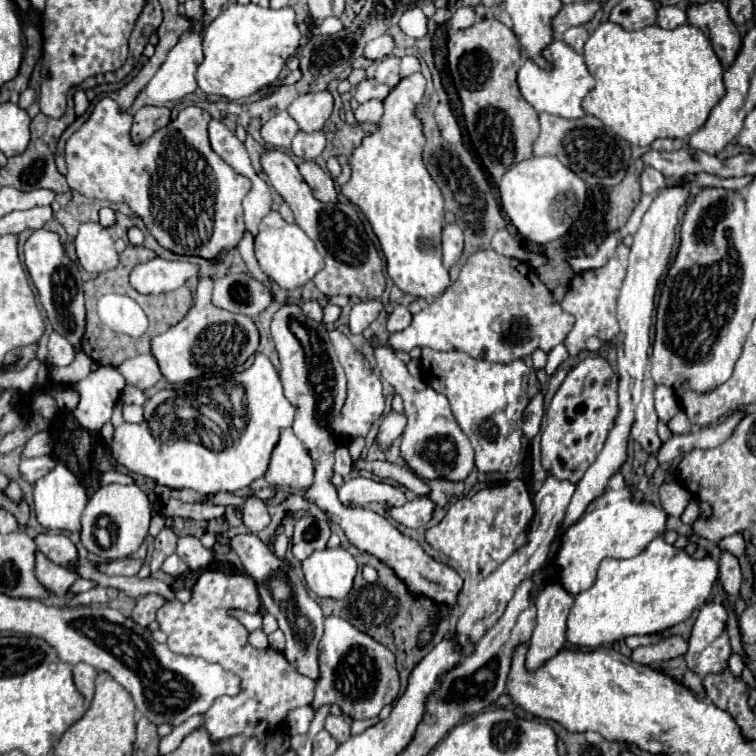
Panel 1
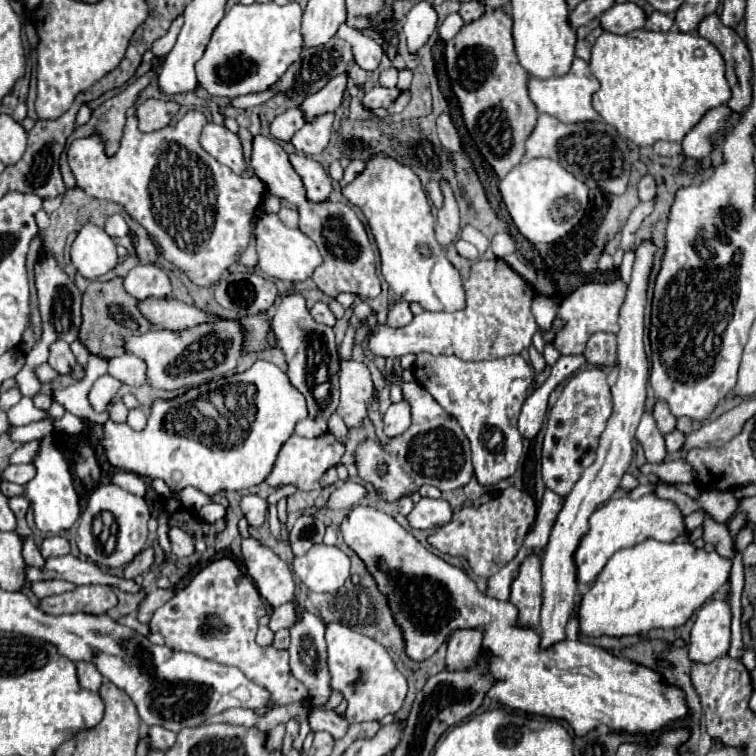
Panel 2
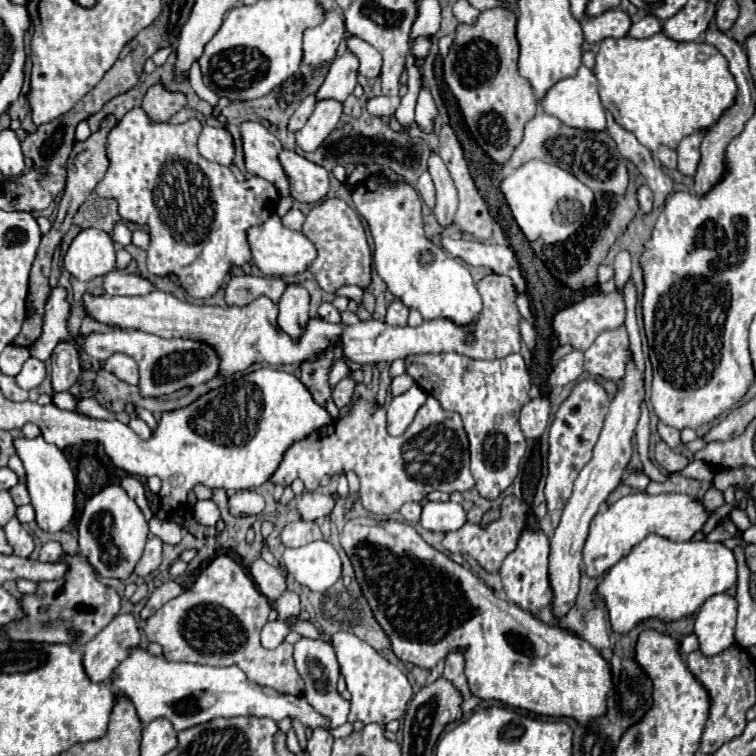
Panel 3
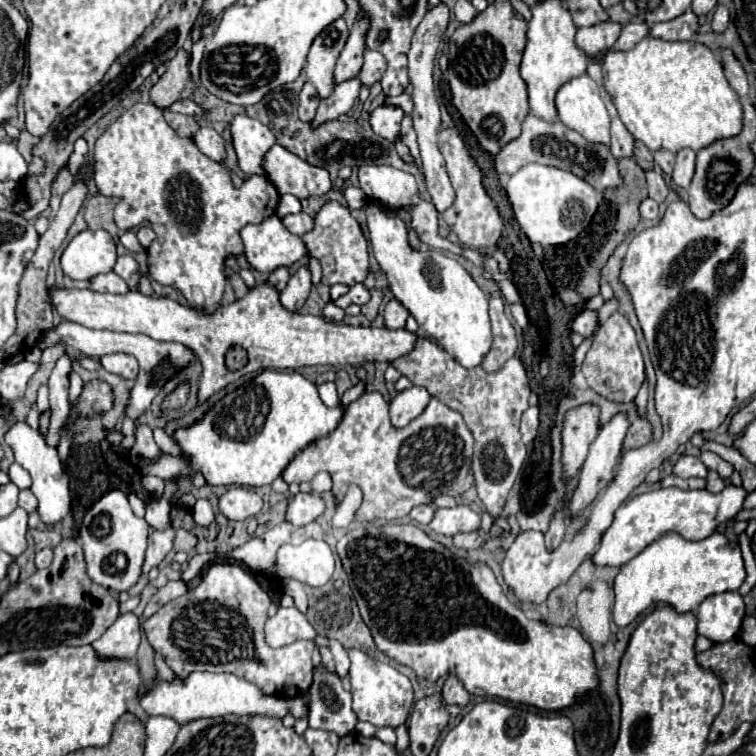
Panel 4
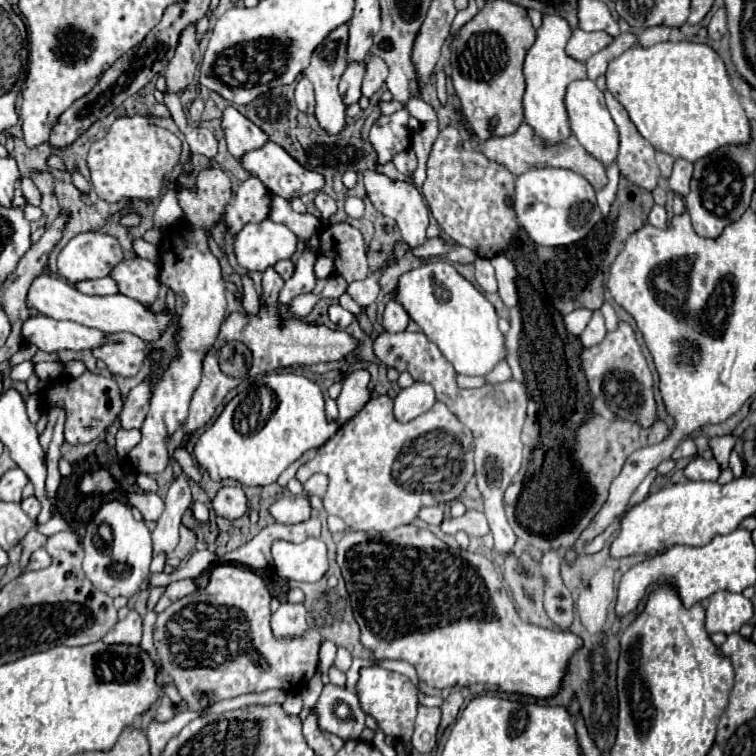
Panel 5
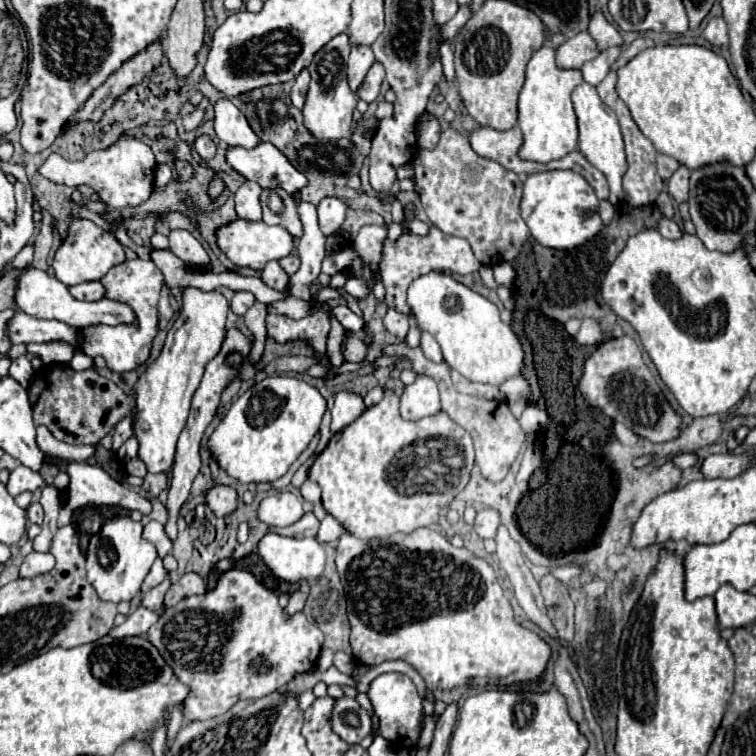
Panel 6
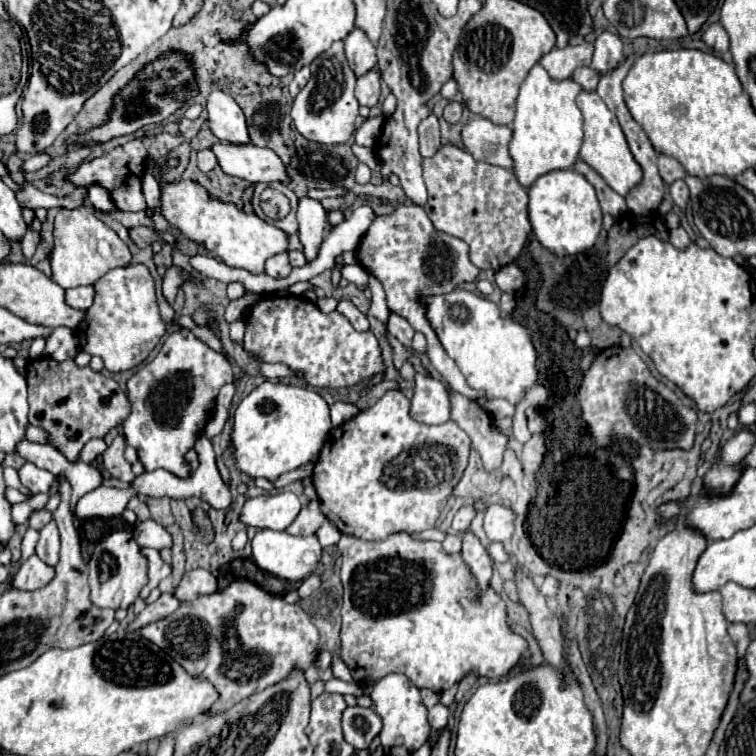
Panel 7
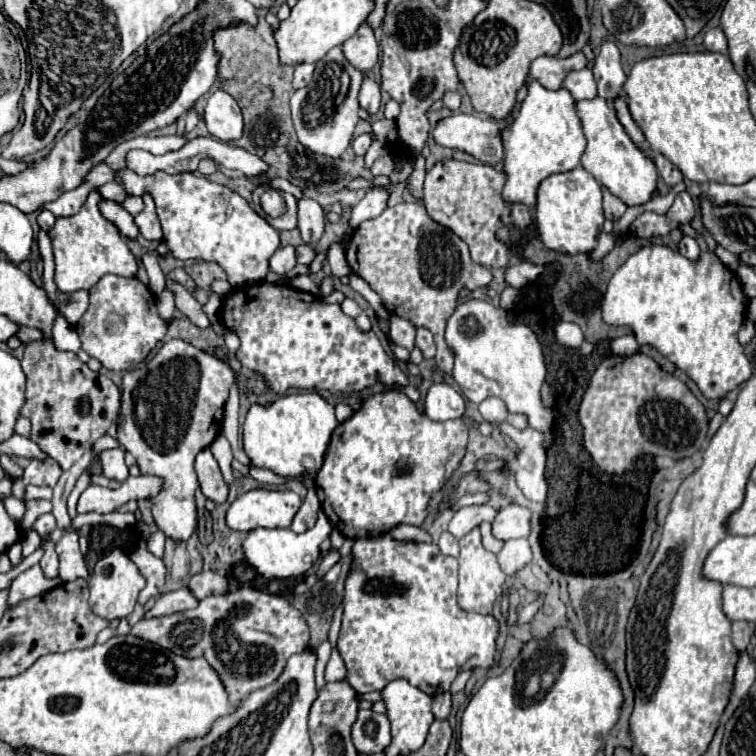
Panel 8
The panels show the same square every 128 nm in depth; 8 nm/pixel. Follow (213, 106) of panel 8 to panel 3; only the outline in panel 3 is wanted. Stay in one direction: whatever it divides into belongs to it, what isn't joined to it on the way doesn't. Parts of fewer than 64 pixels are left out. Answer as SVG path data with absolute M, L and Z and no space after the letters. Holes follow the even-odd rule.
M244 122L240 130L246 170L272 182L280 196L290 196L290 180L278 160L282 150L280 140L258 122Z

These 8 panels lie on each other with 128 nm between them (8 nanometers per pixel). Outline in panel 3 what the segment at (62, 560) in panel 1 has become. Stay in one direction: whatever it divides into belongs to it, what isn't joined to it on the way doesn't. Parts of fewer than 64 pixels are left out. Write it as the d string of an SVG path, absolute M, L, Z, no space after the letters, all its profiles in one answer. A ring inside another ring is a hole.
M46 542L40 550L40 562L52 562L52 560L58 560L60 556L64 554L60 542Z

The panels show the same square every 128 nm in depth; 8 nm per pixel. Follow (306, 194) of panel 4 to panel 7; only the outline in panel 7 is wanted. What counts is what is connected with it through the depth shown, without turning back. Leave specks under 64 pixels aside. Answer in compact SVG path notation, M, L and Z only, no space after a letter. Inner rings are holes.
M214 144L212 152L218 158L220 168L236 178L242 178L250 184L258 182L290 182L284 162L272 148L260 148L254 144Z

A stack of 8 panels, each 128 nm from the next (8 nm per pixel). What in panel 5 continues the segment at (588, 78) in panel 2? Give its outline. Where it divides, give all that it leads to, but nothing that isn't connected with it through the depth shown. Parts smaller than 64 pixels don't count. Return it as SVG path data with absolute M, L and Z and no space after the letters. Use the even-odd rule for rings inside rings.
M588 78L574 80L568 84L566 90L566 112L572 134L580 140L580 144L596 156L604 166L610 166L610 162L618 156L618 130L616 124L610 118L610 112L604 102L604 94L596 88L596 84Z

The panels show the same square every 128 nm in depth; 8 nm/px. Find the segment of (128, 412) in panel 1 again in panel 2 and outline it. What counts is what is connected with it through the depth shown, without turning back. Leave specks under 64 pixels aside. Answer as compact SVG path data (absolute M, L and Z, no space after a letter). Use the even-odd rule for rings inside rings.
M130 410L127 417L129 426L137 431L141 431L147 424L147 416L137 410Z

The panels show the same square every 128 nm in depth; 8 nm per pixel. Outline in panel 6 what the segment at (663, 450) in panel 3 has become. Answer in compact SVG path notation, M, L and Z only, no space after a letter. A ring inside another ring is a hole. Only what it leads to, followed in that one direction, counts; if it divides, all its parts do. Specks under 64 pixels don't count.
M714 454L702 460L702 474L704 478L732 478L738 476L740 472L744 472L744 468L748 468L754 462L754 454Z

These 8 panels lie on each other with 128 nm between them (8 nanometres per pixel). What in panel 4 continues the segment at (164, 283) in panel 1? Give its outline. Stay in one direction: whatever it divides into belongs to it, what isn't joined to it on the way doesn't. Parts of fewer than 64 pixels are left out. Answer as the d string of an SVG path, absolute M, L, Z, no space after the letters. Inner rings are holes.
M108 272L92 278L90 288L94 292L110 292L110 294L126 294L130 290L128 284L116 272Z

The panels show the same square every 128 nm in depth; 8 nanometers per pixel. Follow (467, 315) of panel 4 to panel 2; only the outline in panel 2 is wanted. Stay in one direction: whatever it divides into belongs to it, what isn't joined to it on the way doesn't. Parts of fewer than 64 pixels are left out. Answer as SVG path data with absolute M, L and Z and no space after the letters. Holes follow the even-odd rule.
M374 154L366 160L366 168L346 186L342 188L342 194L362 210L362 214L368 220L368 226L376 238L378 250L380 250L380 272L386 278L386 282L390 284L390 288L402 296L406 302L418 302L424 310L446 310L446 312L454 312L464 308L464 290L462 290L462 278L458 274L458 270L448 262L444 250L440 248L440 244L434 238L434 222L436 216L432 212L432 204L430 198L426 194L426 188L422 186L420 178L416 176L416 172L406 166L400 164L398 160L386 156L386 154Z

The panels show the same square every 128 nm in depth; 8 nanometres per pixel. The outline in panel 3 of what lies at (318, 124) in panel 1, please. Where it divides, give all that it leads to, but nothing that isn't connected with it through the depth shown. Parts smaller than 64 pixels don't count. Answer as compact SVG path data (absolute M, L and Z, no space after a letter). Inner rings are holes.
M350 52L340 56L332 64L332 68L330 68L324 84L320 86L320 90L316 92L316 100L332 98L332 100L344 102L352 94L352 90L356 86L356 74L358 74L356 56L352 56Z

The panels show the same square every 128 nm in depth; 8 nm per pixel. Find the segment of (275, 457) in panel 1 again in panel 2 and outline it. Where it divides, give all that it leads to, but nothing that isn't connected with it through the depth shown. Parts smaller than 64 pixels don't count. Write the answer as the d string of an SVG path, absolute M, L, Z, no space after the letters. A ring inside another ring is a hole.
M292 434L284 446L280 448L278 452L278 458L276 458L276 464L270 472L270 476L266 478L266 482L272 486L272 488L280 488L280 486L286 486L286 484L292 484L296 486L298 490L318 490L320 488L320 478L322 474L330 468L330 466L336 466L340 462L344 454L344 446L332 436L332 434L324 434L320 438L302 438L298 434Z

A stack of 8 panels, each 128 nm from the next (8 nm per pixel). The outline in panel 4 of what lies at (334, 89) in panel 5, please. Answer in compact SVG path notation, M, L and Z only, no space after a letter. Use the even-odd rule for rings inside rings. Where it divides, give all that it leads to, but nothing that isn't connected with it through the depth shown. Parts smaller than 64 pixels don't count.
M336 20L330 26L326 26L312 42L308 60L304 66L304 72L308 74L310 82L316 86L318 94L326 98L334 90L334 64L346 44L348 28L344 20Z

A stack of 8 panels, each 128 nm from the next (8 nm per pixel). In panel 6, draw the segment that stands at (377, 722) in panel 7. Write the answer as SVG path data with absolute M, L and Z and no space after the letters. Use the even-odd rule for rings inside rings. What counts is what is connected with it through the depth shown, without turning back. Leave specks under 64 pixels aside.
M348 696L336 698L330 724L332 730L348 744L358 744L372 732L372 722L368 712L354 698Z

